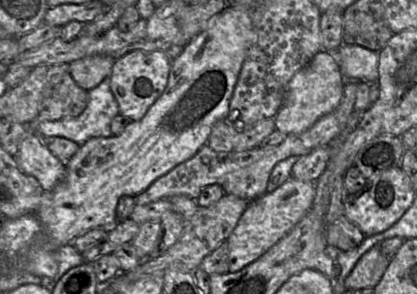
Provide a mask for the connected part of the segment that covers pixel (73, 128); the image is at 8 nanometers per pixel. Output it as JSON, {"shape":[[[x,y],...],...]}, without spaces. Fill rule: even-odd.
{"shape":[[[105,78],[97,87],[88,91],[88,103],[77,117],[57,121],[43,121],[37,131],[43,136],[64,137],[84,144],[93,137],[111,137],[111,121],[120,114],[118,103],[111,89],[110,79]]]}

